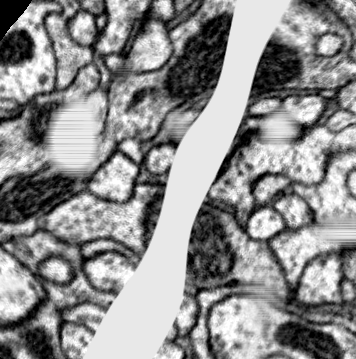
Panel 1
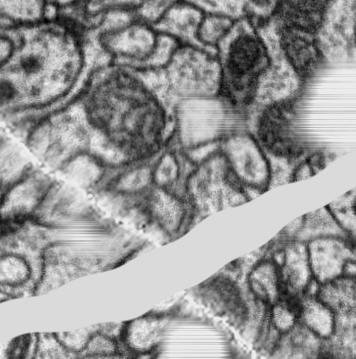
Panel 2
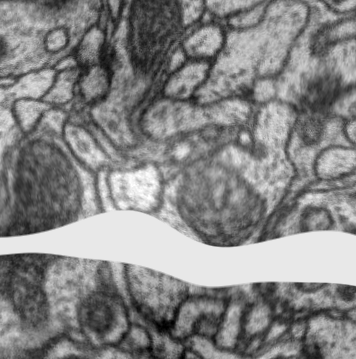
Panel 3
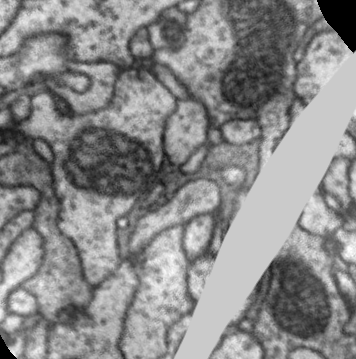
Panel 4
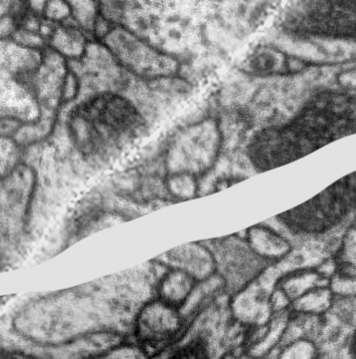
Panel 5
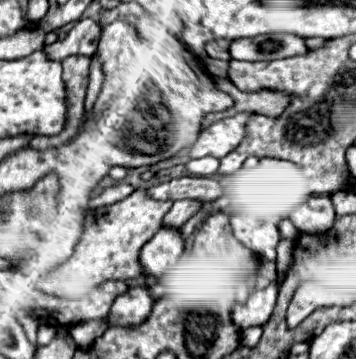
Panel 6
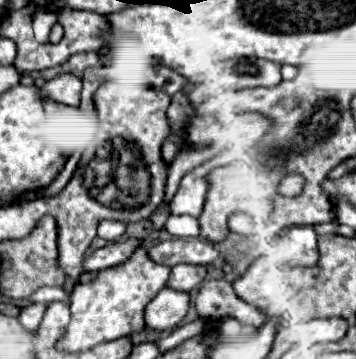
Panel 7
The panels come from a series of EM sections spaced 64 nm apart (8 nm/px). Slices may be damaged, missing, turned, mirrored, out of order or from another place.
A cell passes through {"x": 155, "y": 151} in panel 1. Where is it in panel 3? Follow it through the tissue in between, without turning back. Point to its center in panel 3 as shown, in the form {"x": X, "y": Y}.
{"x": 178, "y": 148}

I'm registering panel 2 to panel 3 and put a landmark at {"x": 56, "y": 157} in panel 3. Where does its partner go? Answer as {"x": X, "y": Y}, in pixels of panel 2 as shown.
{"x": 276, "y": 145}

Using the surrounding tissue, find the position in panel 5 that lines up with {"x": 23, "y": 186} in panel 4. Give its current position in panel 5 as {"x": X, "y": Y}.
{"x": 28, "y": 96}

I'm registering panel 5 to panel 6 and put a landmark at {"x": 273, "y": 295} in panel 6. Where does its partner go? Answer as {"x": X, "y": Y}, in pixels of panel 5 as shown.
{"x": 257, "y": 357}

